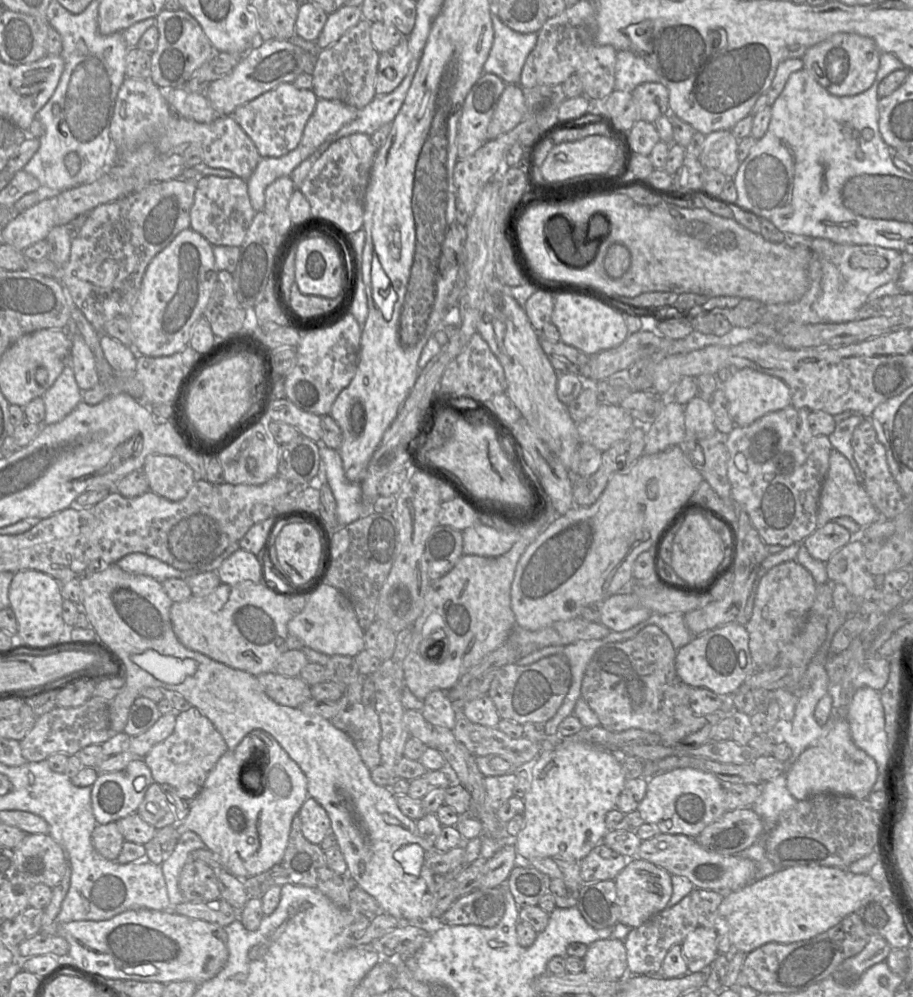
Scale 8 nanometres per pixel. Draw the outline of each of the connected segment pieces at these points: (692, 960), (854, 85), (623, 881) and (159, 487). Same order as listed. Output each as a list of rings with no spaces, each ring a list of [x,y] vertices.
[[[698,926],[683,941],[682,954],[688,972],[696,973],[708,967],[718,954],[715,930]]]
[[[836,33],[827,40],[810,47],[802,57],[804,68],[834,96],[854,96],[873,84],[880,63],[876,43],[853,33]]]
[[[629,859],[614,882],[619,906],[619,923],[632,928],[639,927],[652,916],[663,911],[673,893],[671,874],[643,859]]]
[[[151,454],[142,470],[148,479],[149,490],[169,501],[185,498],[197,480],[192,468],[173,456]]]

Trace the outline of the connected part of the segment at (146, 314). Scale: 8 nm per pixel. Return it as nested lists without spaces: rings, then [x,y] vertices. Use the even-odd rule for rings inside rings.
[[[191,228],[182,230],[168,246],[149,263],[143,275],[140,291],[128,317],[133,334],[133,349],[138,355],[171,356],[189,346],[192,328],[203,313],[215,288],[219,270],[212,245]]]

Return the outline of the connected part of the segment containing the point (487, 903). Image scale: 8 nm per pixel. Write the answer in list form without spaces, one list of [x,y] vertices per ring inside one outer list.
[[[503,885],[475,889],[459,897],[437,920],[437,925],[494,927],[505,912]]]

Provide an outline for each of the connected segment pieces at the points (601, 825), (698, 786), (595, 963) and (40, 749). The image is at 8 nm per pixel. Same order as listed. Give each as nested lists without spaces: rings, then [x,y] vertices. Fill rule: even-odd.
[[[563,740],[553,750],[542,752],[529,766],[528,771],[531,775],[531,787],[523,798],[525,825],[512,839],[520,861],[552,857],[580,862],[608,833],[606,814],[616,809],[617,799],[626,781],[622,765],[605,748]]]
[[[693,768],[674,769],[648,779],[645,797],[639,803],[637,811],[645,823],[657,827],[660,834],[681,834],[695,838],[707,825],[726,813],[725,792],[725,785],[711,774]]]
[[[609,938],[588,946],[584,960],[584,972],[602,981],[617,981],[628,975],[627,955],[624,942]]]
[[[92,696],[79,707],[54,707],[36,718],[34,727],[19,742],[21,753],[26,762],[47,760],[50,755],[64,753],[72,756],[92,744],[102,745],[113,733],[109,721],[109,703],[102,697]]]

